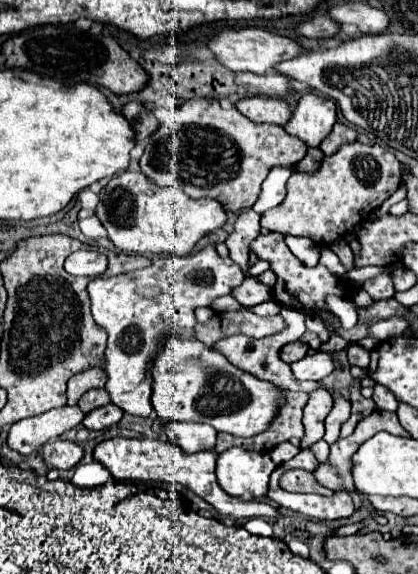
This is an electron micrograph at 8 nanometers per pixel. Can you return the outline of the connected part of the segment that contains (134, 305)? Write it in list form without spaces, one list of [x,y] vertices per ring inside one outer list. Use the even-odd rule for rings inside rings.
[[[206,246],[188,256],[154,258],[152,266],[114,278],[92,278],[86,290],[92,304],[92,318],[108,332],[102,368],[108,374],[104,388],[112,404],[132,416],[150,416],[150,370],[156,350],[160,350],[172,330],[178,330],[182,338],[194,338],[194,308],[208,306],[214,298],[230,294],[242,280],[244,272],[238,264],[222,258],[214,246]]]

